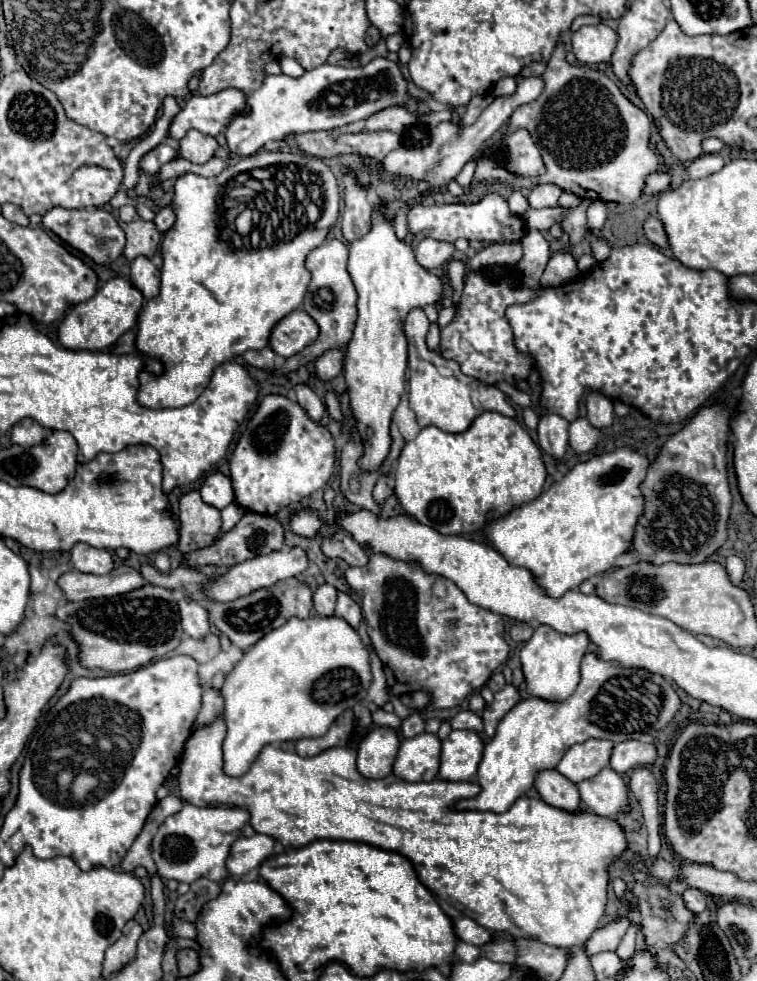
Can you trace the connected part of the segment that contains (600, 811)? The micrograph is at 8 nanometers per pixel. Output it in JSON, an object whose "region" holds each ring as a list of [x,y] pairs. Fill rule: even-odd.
{"region":[[[611,767],[601,769],[595,777],[579,783],[581,801],[587,811],[601,817],[615,817],[617,813],[629,813],[629,789],[621,775]]]}

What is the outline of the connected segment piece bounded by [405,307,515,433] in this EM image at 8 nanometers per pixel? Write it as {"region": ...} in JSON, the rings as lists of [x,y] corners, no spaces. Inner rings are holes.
{"region":[[[411,309],[405,319],[405,335],[408,342],[408,400],[417,415],[421,427],[435,425],[447,433],[463,433],[469,429],[473,419],[485,411],[495,411],[505,417],[515,417],[515,409],[507,403],[507,397],[489,383],[467,377],[461,373],[457,361],[443,359],[439,353],[429,351],[425,345],[425,335],[429,329],[429,319],[423,309]],[[485,385],[485,393],[483,393]]]}

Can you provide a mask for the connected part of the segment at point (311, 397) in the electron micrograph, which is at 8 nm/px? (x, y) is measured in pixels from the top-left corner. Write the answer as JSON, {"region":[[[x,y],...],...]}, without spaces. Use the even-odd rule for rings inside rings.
{"region":[[[297,385],[297,387],[293,389],[293,393],[295,393],[297,403],[299,403],[299,405],[305,409],[305,413],[309,415],[309,419],[313,419],[315,423],[319,423],[321,417],[323,417],[323,413],[325,413],[325,405],[321,403],[321,399],[319,399],[307,385]]]}

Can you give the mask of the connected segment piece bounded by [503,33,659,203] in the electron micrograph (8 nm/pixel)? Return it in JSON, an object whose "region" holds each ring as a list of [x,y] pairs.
{"region":[[[561,33],[561,39],[557,41],[557,47],[553,49],[553,55],[547,63],[547,69],[541,75],[545,83],[543,93],[533,103],[521,105],[513,111],[503,137],[511,135],[519,127],[525,127],[531,133],[545,163],[545,173],[537,177],[537,183],[555,183],[563,191],[571,191],[581,199],[635,203],[641,197],[647,175],[655,173],[659,167],[657,155],[649,149],[651,121],[619,91],[619,87],[605,73],[591,67],[569,65],[563,57],[563,45],[565,33]]]}

